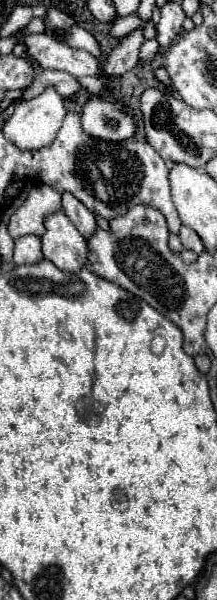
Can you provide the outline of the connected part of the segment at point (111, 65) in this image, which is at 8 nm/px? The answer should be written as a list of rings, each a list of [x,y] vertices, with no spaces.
[[[135,29],[127,37],[123,37],[119,41],[119,45],[105,59],[101,73],[105,73],[105,77],[111,79],[111,77],[121,77],[127,71],[131,71],[139,61],[139,49],[141,49],[143,41],[145,41],[145,37],[143,37],[141,29]]]

